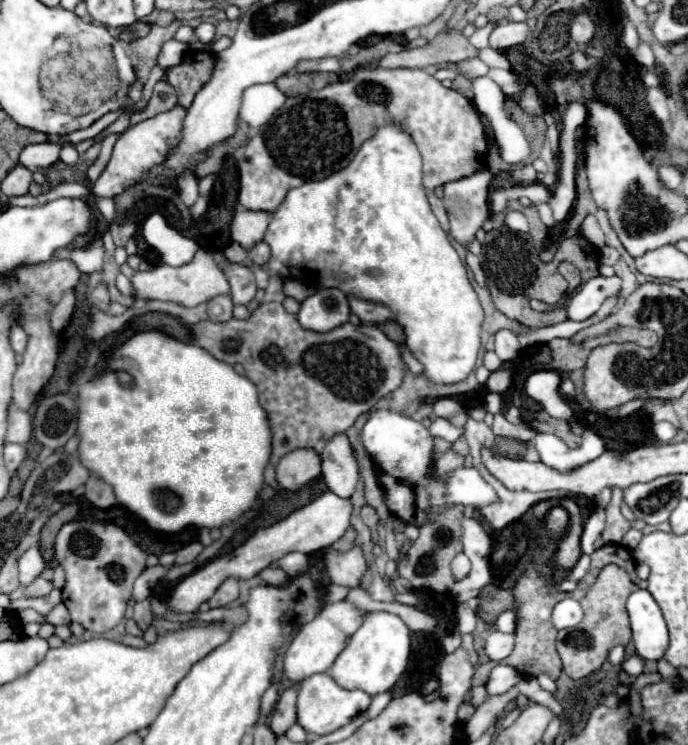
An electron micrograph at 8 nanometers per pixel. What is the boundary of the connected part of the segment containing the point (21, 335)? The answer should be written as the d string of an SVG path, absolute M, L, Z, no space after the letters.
M12 325L12 327L10 327L10 333L8 333L8 339L10 339L10 345L12 345L14 353L22 353L24 347L26 347L28 335L26 335L24 329L20 329L18 325Z

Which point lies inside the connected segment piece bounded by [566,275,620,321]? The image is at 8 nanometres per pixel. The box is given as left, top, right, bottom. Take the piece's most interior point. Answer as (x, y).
(588, 298)

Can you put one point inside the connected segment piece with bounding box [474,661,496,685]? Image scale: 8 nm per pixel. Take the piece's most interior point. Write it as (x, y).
(484, 670)

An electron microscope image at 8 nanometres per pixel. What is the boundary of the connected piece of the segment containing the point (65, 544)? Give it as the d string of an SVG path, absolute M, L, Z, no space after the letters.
M84 519L66 523L56 535L54 549L56 561L66 571L62 599L72 621L92 633L104 633L116 627L126 613L136 577L146 569L146 553L118 525Z

